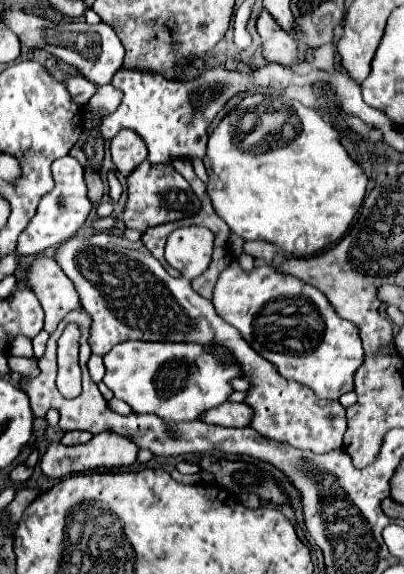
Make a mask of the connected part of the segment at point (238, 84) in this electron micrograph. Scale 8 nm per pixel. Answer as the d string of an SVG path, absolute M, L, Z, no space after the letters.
M271 63L271 65L265 65L265 67L259 67L259 69L251 69L251 71L229 71L225 67L209 67L205 69L205 73L199 77L199 79L193 79L193 81L171 81L159 73L143 73L143 71L133 71L133 69L121 69L117 71L117 75L113 77L113 85L117 89L121 89L125 93L121 105L117 107L115 113L107 115L105 117L105 123L101 123L101 135L105 135L105 139L113 139L121 129L131 129L135 131L147 145L147 151L149 151L149 161L151 163L171 163L173 159L203 159L205 157L205 151L207 151L207 129L213 121L213 117L225 107L225 103L243 93L243 91L255 91L257 87L263 87L263 89L277 89L277 91L283 91L287 89L289 85L305 85L305 83L313 83L313 75L311 71L305 73L305 69L301 71L291 71L287 67L281 67L277 63Z

